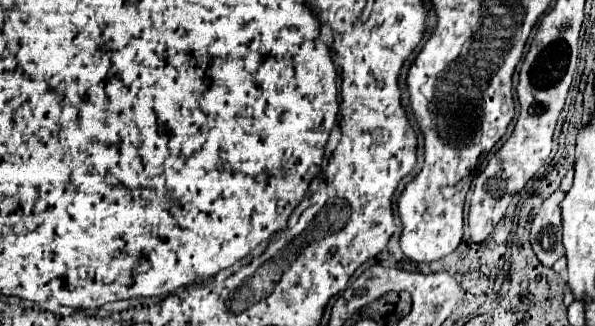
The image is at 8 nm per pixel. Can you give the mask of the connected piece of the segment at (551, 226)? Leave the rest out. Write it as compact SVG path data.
M558 189L554 191L544 205L540 207L540 213L532 221L530 231L530 243L544 267L552 267L562 255L562 219L560 219L560 201L564 199L564 193Z

